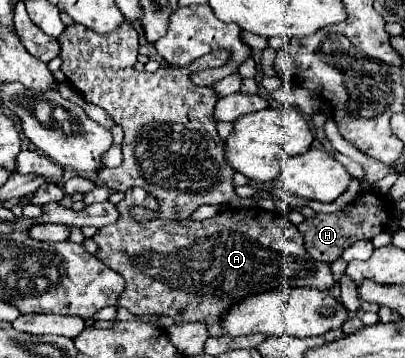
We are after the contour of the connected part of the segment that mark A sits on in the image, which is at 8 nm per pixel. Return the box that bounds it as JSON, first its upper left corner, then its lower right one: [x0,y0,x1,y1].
[94,189,336,335]

